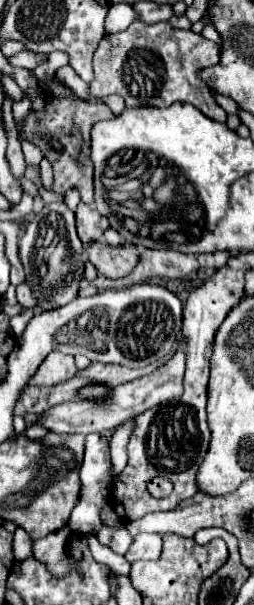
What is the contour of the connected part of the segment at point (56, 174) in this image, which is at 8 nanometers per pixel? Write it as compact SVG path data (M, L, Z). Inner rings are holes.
M53 100L53 104L47 106L47 114L43 120L37 120L33 112L29 112L29 118L25 120L25 128L23 128L23 136L33 142L35 146L41 148L43 156L49 158L49 162L53 164L53 192L57 194L65 194L71 186L79 186L81 190L81 200L85 204L93 204L93 162L89 158L91 154L91 128L95 122L99 120L111 120L115 114L109 110L109 106L105 104L87 104L81 100Z

